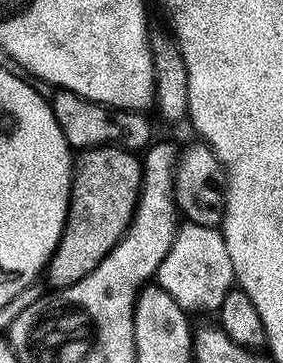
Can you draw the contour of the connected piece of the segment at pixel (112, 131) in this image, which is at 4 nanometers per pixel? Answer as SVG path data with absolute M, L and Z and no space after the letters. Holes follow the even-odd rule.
M58 89L52 97L50 106L56 115L56 123L60 123L60 131L70 145L71 150L91 149L93 145L108 145L125 142L131 150L142 151L151 144L150 121L142 111L127 112L109 105L101 105L99 101L90 101L87 97L76 95L67 89ZM126 132L130 134L126 137Z

